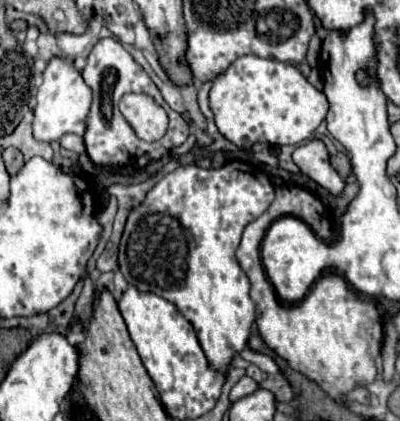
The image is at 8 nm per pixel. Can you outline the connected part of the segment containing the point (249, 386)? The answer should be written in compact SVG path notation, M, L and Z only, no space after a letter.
M244 375L244 377L232 387L232 391L230 391L230 403L234 403L234 401L238 401L238 399L250 395L250 393L254 393L256 389L258 389L258 383L256 383L254 379L250 379L250 377Z

